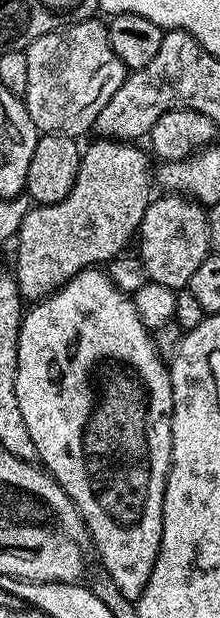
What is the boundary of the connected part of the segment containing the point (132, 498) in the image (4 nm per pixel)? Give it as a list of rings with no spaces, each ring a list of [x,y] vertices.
[[[89,269],[78,272],[73,279],[66,281],[53,295],[31,304],[32,307],[23,312],[18,333],[18,405],[22,408],[22,417],[30,428],[30,437],[40,454],[39,462],[45,471],[56,480],[56,483],[76,504],[78,513],[88,528],[91,546],[96,546],[100,554],[103,570],[118,585],[122,597],[133,601],[140,599],[146,589],[146,581],[150,581],[150,573],[154,569],[154,561],[160,552],[162,541],[162,501],[164,486],[168,480],[168,470],[172,460],[172,386],[168,376],[168,367],[161,359],[153,342],[153,332],[138,317],[136,307],[127,294],[119,291],[112,283],[108,273],[100,269]]]

